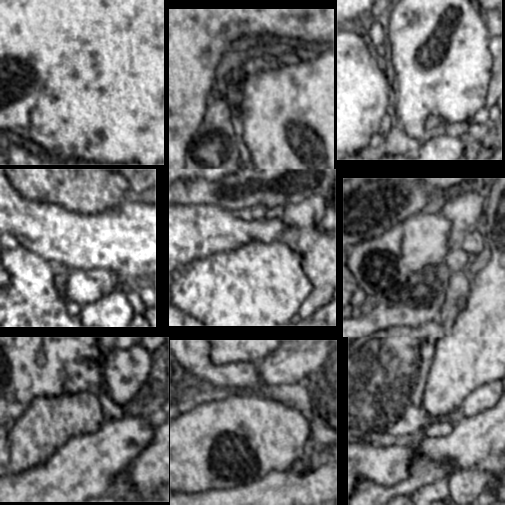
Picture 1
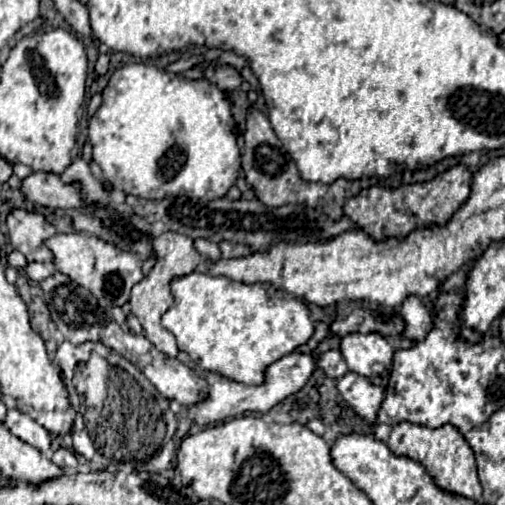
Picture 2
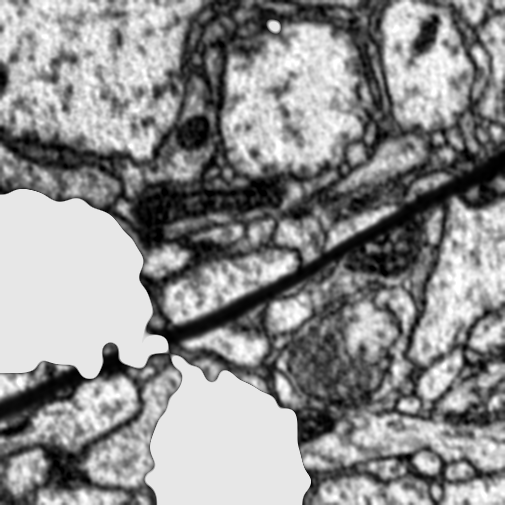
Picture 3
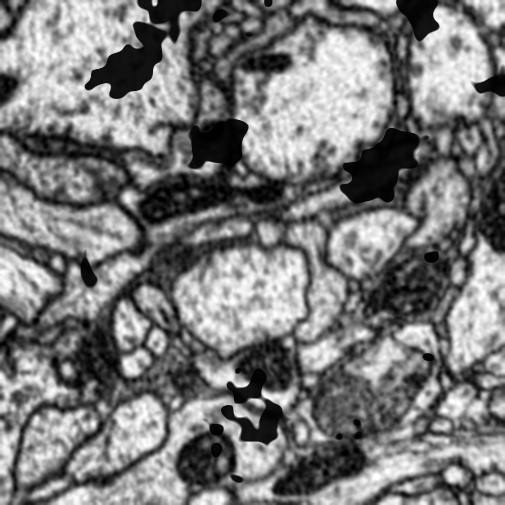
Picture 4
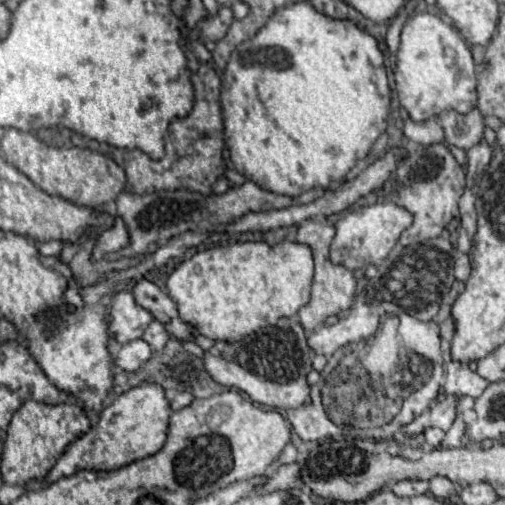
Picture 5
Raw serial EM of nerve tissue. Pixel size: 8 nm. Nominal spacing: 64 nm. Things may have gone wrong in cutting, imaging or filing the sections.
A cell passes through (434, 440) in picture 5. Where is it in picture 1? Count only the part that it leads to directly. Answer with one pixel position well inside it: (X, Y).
(441, 429)

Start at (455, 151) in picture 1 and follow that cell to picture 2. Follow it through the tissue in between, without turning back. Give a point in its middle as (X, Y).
(45, 190)

